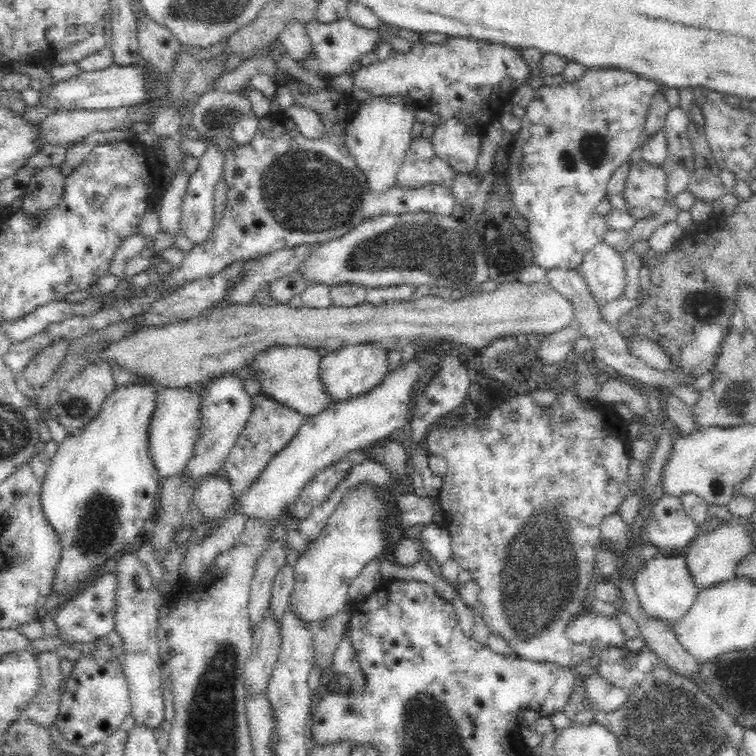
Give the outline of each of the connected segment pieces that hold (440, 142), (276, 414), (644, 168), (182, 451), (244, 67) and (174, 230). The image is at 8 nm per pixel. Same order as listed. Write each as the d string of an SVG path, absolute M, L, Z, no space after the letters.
M447 37L439 44L415 41L408 52L397 52L392 49L385 60L379 61L376 58L368 64L362 64L352 74L355 86L360 90L366 90L369 94L379 97L406 96L416 103L419 109L427 109L436 114L438 124L434 125L434 133L428 141L437 157L445 160L453 170L461 172L470 172L476 168L482 138L486 134L488 124L498 120L505 102L510 101L512 93L532 76L520 49L497 42L464 37Z
M260 394L251 395L251 416L242 428L237 441L226 457L223 473L230 480L233 494L239 494L240 490L246 490L246 486L258 476L258 472L266 466L267 462L282 450L298 429L305 426L308 416L299 414L279 402Z
M644 159L630 164L623 190L629 213L638 220L655 219L659 210L667 203L667 186L667 174L662 165L653 165Z
M157 386L154 396L154 409L151 411L150 421L146 428L146 452L154 463L154 470L158 473L158 486L162 486L166 478L178 475L186 458L192 454L195 437L199 428L199 392L202 388L178 387L166 388Z
M272 55L264 57L263 60L256 59L255 61L243 61L241 65L230 73L222 73L222 76L214 82L214 86L225 88L226 90L241 90L249 86L249 79L258 72L266 74L276 70L275 61Z
M186 173L175 176L157 212L160 231L173 237L180 233L180 202L184 196L184 182L188 176L189 174Z

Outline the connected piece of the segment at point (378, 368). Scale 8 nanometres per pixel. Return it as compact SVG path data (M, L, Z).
M352 345L323 353L318 360L318 385L326 393L327 402L344 402L367 395L388 372L387 352L372 346Z

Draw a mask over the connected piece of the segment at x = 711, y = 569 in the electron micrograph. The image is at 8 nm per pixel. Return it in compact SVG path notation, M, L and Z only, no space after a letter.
M743 518L732 519L731 522L723 522L719 529L711 533L705 532L704 535L696 537L688 548L683 550L684 562L686 564L688 575L692 579L694 592L700 592L706 589L712 589L713 586L721 585L734 579L734 568L736 562L749 554L752 548L750 535L746 529L740 525Z

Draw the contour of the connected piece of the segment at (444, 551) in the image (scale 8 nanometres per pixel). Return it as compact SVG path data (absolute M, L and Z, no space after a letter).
M425 523L418 527L417 532L424 541L426 554L434 558L439 566L452 557L452 535L445 523L442 524L442 527L439 526L439 523Z

